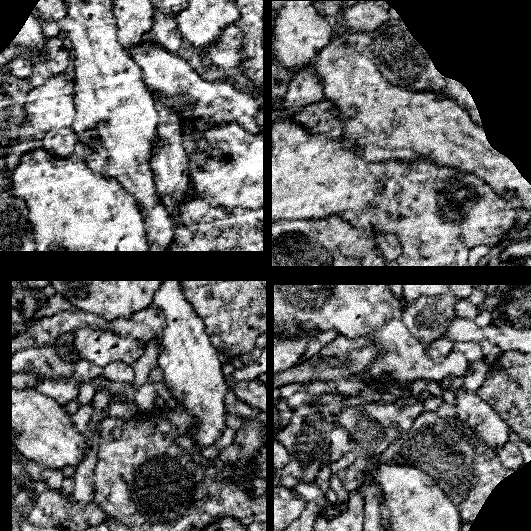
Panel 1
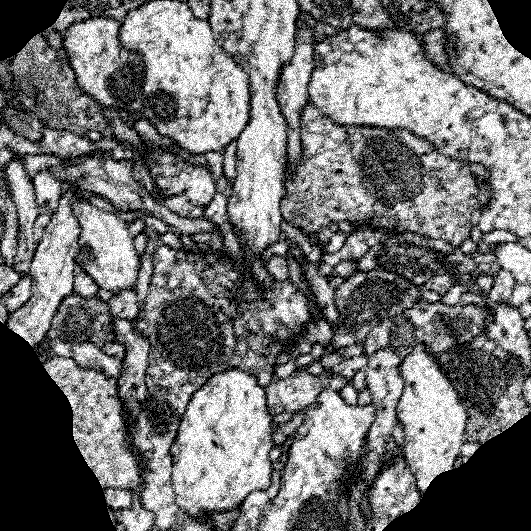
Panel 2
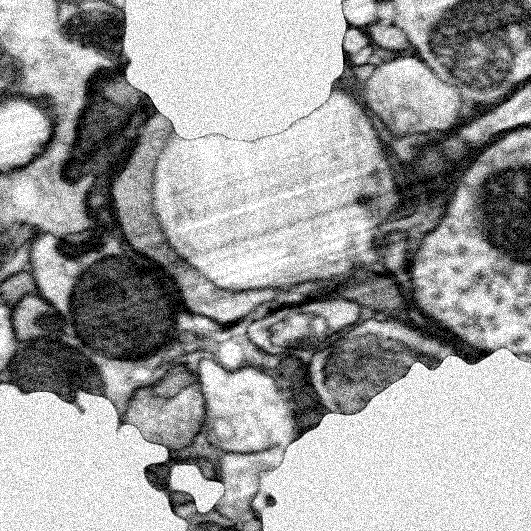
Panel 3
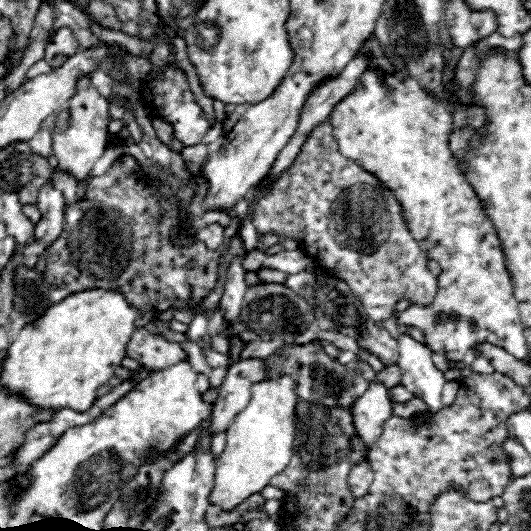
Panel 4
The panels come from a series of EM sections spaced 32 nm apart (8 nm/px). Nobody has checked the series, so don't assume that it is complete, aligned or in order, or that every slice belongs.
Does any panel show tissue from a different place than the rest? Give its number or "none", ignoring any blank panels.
3

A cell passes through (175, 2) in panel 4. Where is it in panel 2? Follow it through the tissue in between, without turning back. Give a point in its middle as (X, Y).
(103, 68)

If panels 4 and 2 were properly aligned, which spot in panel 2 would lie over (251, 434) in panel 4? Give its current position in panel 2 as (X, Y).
(420, 411)

